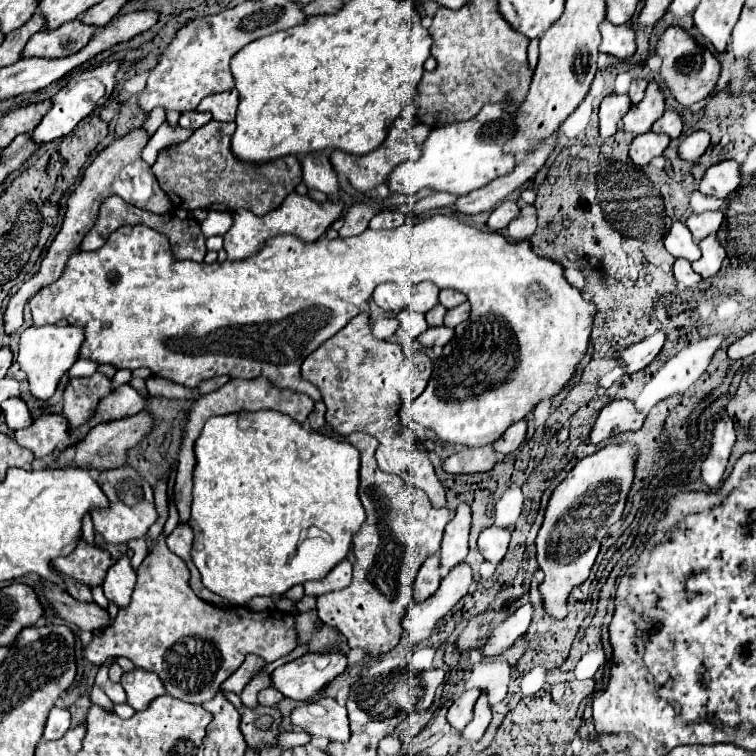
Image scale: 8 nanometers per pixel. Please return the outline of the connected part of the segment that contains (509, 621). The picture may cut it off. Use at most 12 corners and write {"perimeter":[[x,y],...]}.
{"perimeter":[[526,602],[484,644],[482,654],[506,652],[526,634],[534,604]]}

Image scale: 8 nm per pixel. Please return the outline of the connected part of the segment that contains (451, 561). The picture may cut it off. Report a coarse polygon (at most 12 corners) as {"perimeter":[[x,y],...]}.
{"perimeter":[[460,504],[448,522],[440,568],[446,576],[468,554],[470,506]]}

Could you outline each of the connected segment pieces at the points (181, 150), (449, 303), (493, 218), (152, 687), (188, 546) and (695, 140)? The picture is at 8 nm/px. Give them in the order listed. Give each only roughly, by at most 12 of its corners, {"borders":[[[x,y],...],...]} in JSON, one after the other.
{"borders":[[[234,122],[152,166],[174,208],[264,216],[302,182],[296,156],[246,168]],[[440,290],[440,304],[448,310],[462,304],[466,296],[456,290]],[[506,200],[488,218],[490,230],[504,230],[520,214],[518,204]],[[140,668],[126,672],[126,702],[144,710],[154,698],[166,694],[154,672]],[[178,524],[166,538],[168,548],[192,560],[194,534],[188,524]],[[692,132],[680,142],[682,160],[696,162],[710,144],[708,132]]]}

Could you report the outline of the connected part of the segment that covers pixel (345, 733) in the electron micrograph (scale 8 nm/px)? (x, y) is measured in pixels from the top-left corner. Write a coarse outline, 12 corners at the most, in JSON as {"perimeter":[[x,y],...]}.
{"perimeter":[[320,698],[292,710],[312,738],[348,742],[346,708]]}

